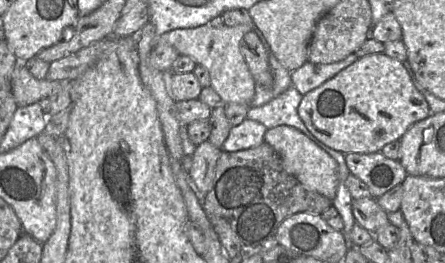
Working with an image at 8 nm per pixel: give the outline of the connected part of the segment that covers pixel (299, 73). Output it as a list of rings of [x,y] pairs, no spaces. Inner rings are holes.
[[[352,53],[345,59],[335,63],[314,64],[307,62],[300,68],[291,72],[292,85],[299,93],[305,95],[327,80],[333,78],[337,73],[350,66],[357,59],[359,58],[355,53]]]

